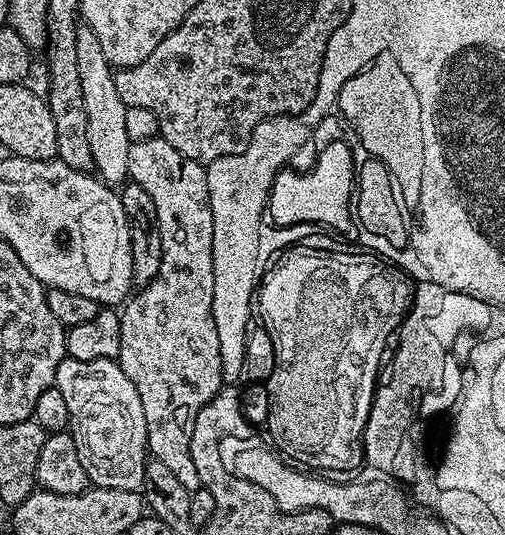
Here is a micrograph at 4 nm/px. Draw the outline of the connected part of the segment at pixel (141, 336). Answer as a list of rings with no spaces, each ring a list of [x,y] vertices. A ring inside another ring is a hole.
[[[158,136],[151,140],[130,142],[127,168],[131,181],[139,184],[139,188],[147,188],[155,204],[155,229],[163,244],[163,264],[159,264],[159,276],[155,276],[151,284],[140,287],[124,303],[119,336],[121,347],[116,361],[120,362],[125,375],[135,384],[139,400],[143,400],[149,454],[158,458],[183,483],[183,488],[192,492],[202,489],[202,485],[199,472],[195,472],[195,460],[191,460],[191,432],[199,412],[220,392],[223,385],[219,332],[215,332],[212,315],[215,267],[212,263],[212,216],[205,166],[183,156],[179,148],[171,148],[165,138]]]

